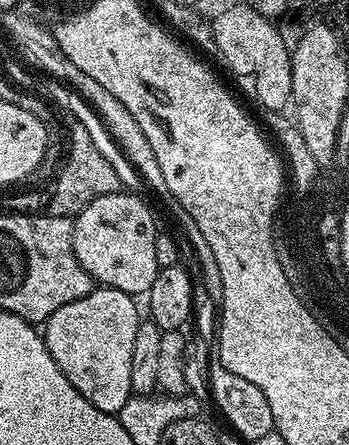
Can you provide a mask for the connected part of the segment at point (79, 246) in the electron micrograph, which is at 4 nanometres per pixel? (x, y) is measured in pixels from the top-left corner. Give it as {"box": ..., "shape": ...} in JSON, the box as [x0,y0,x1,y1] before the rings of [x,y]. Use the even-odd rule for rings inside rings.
{"box":[73,190,159,298],"shape":[[[125,190],[100,196],[73,220],[73,249],[83,270],[98,285],[123,290],[134,298],[140,297],[140,292],[148,293],[159,271],[155,262],[159,229],[152,210],[139,196]]]}

